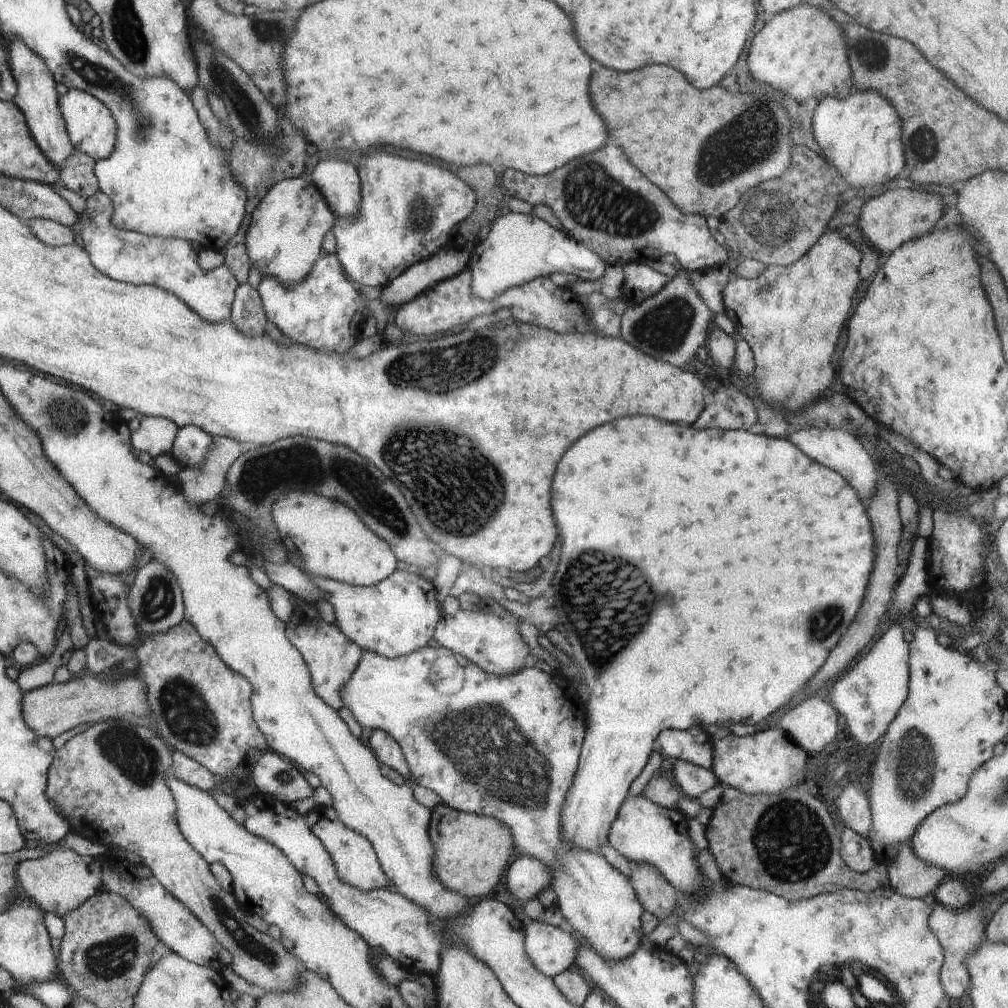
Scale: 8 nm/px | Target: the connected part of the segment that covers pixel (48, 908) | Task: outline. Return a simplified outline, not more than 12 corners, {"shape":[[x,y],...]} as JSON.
{"shape":[[56,849],[21,862],[17,880],[61,917],[103,888],[97,857]]}

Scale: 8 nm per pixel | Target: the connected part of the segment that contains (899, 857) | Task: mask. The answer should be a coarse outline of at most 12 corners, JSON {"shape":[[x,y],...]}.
{"shape":[[899,844],[889,887],[911,899],[934,894],[945,871]]}

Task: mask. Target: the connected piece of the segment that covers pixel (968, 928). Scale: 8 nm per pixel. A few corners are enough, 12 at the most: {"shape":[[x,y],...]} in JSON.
{"shape":[[934,905],[928,928],[944,951],[943,991],[960,1000],[971,988],[965,958],[977,951],[982,909]]}

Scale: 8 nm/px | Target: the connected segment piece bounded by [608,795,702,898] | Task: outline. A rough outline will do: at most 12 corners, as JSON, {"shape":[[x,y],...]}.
{"shape":[[627,798],[608,833],[684,896],[702,872],[681,811]]}

